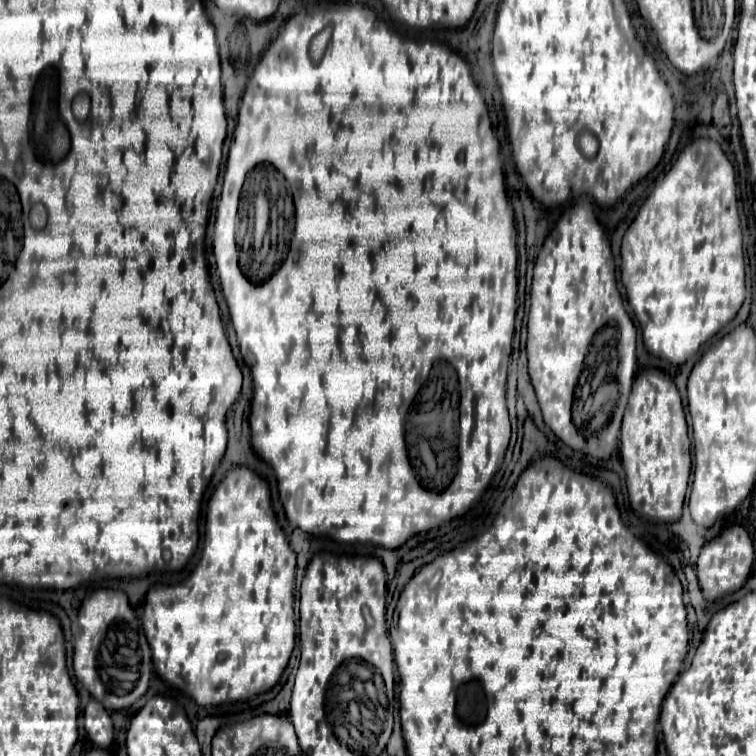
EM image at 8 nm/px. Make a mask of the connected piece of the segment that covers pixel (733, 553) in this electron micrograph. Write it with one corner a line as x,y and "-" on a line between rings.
732,525
724,529
718,537
706,541
696,563
696,573
698,573
698,581
704,591
704,597
708,601
714,601
724,593
740,589
748,579
748,575
752,573
752,563
754,563
754,545
742,525

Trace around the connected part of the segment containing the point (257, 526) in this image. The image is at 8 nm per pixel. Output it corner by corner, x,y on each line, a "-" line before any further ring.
234,465
208,501
204,549
196,569
182,583
154,585
146,593
142,627
154,647
156,673
204,707
248,699
272,689
286,669
296,641
294,569
296,555
276,523
266,481
248,467

